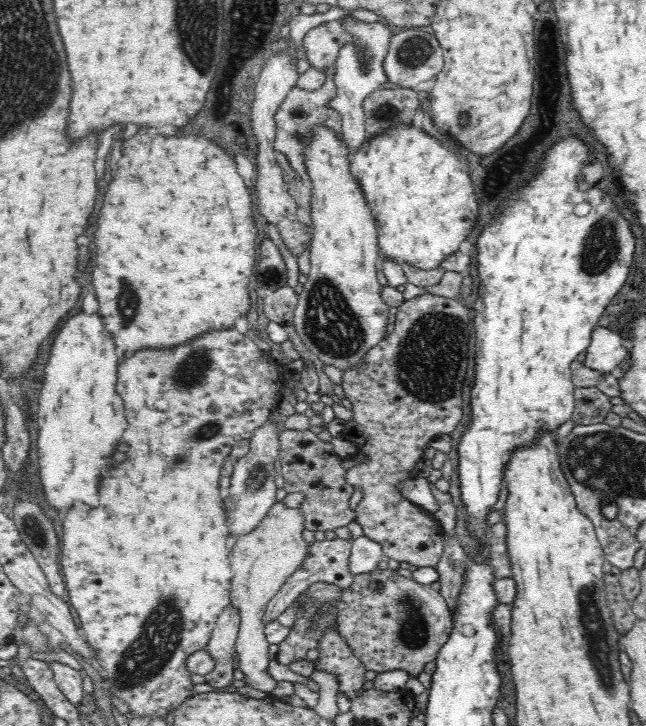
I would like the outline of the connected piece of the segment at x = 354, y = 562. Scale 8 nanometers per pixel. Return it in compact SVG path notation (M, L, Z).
M362 536L352 540L352 554L350 554L347 566L353 576L376 573L377 564L383 559L384 552L380 544Z

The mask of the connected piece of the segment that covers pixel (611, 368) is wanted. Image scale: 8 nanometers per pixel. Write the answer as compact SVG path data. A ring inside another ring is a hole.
M596 328L592 332L583 363L600 371L600 374L618 373L618 366L629 357L629 348L624 348L622 344L624 340L616 332L608 328Z

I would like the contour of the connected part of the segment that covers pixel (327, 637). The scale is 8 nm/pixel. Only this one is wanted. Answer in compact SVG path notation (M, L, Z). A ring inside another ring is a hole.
M335 618L334 622L328 626L328 630L322 632L320 639L318 648L320 656L318 660L314 662L314 670L318 669L336 675L336 677L338 677L339 691L343 692L346 696L349 696L350 700L359 697L364 692L362 685L366 681L364 673L367 670L363 667L360 659L352 654L350 646L346 643L346 639L339 633L339 630L337 630Z

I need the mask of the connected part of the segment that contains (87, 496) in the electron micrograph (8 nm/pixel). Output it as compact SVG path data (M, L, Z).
M76 312L66 318L64 326L56 334L50 350L50 360L46 362L46 378L38 397L38 439L36 440L39 474L46 492L46 502L54 510L66 510L74 502L84 502L90 506L98 504L98 482L100 470L112 466L110 454L116 452L116 444L126 430L124 404L116 392L116 366L118 358L114 352L112 334L104 330L104 322L98 314Z

